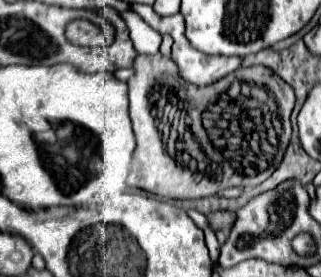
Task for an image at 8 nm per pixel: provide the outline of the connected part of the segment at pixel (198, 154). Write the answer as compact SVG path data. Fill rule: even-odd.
M140 54L134 62L134 70L136 74L128 80L128 96L130 96L130 120L132 120L132 126L134 126L134 134L136 134L136 150L134 150L134 156L132 156L132 168L130 168L130 176L128 176L128 186L136 186L136 188L142 188L142 190L148 190L152 194L158 194L158 196L166 196L166 198L178 198L178 200L184 200L184 198L204 198L204 196L214 196L214 194L220 194L222 190L226 188L232 188L232 186L258 186L262 184L268 176L272 176L272 172L276 170L276 166L282 162L284 158L284 152L286 152L286 146L290 144L290 134L292 134L292 128L290 128L290 114L294 110L294 102L296 102L296 96L294 96L294 90L282 80L278 78L272 70L264 68L264 66L240 66L238 70L234 70L232 74L224 76L222 80L214 82L212 86L202 86L202 88L196 88L196 86L184 86L184 82L180 82L178 74L176 74L176 66L170 58L164 58L162 54L154 54L154 56L146 56L146 54ZM176 106L176 134L172 134L170 138L170 148L166 150L164 146L164 138L162 138L162 132L158 128L158 122L168 122L168 130L170 130L170 124L172 124L172 116L166 114L168 108L174 108Z

